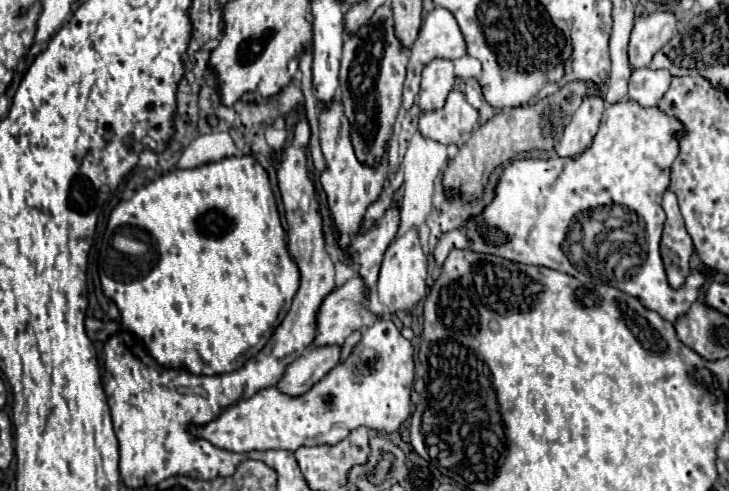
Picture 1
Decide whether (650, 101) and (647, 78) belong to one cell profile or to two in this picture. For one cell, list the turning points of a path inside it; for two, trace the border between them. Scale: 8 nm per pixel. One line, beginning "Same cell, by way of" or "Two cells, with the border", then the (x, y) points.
Same cell, by way of (653, 87)

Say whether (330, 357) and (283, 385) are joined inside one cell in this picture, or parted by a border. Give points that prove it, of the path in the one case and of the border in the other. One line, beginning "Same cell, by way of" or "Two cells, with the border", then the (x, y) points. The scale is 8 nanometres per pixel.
Same cell, by way of (313, 358)

